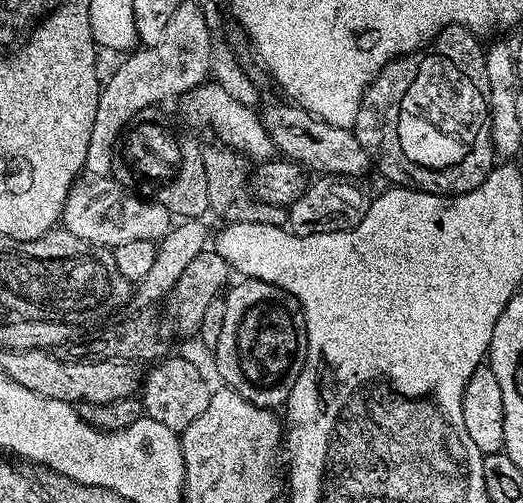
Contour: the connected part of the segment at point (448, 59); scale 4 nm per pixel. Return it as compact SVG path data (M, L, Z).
M447 25L422 49L395 58L371 81L363 93L353 132L370 155L374 168L395 187L419 189L422 193L458 195L468 193L491 174L497 154L491 147L491 119L485 75L485 49L472 30Z

